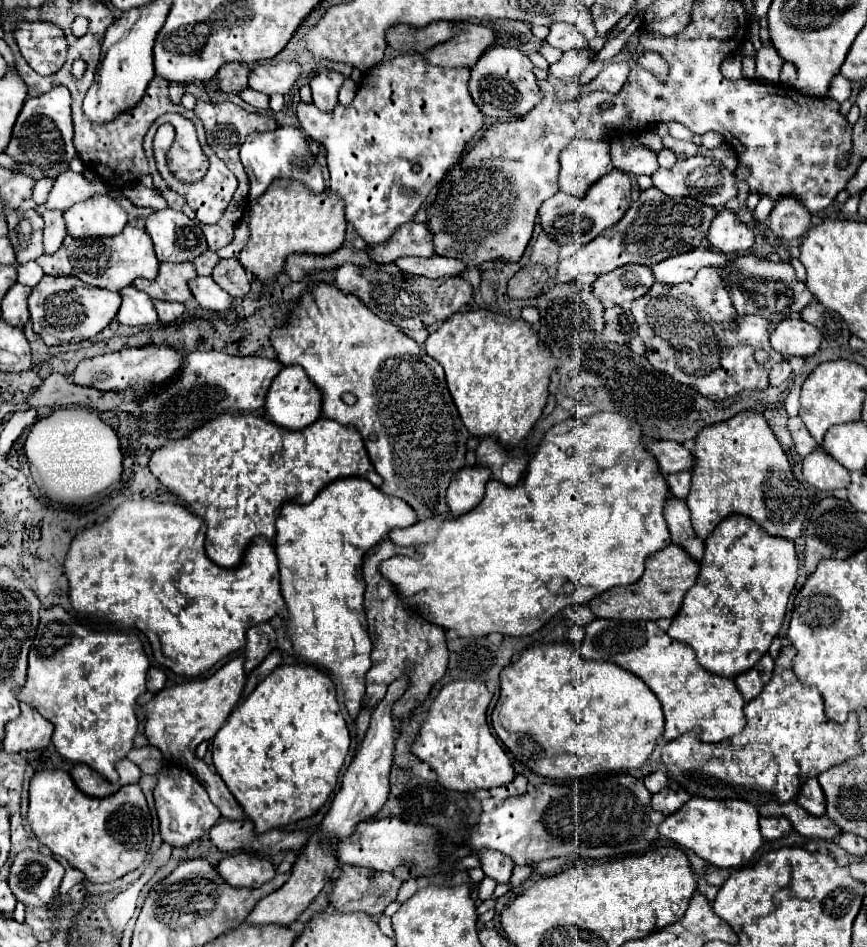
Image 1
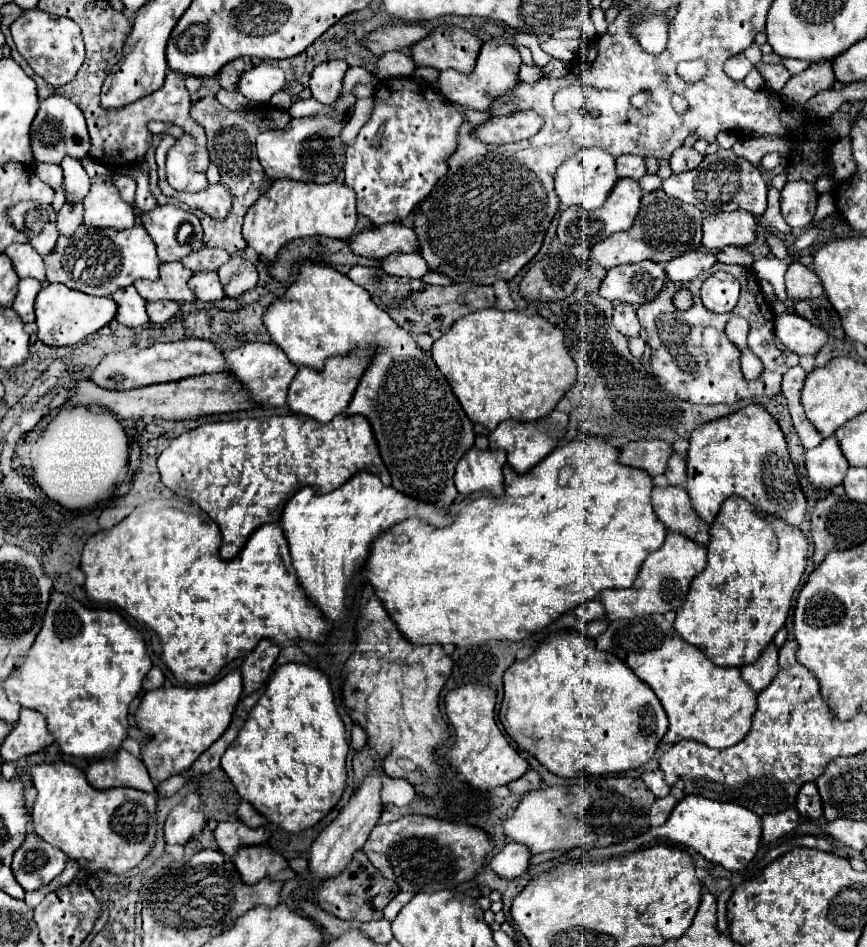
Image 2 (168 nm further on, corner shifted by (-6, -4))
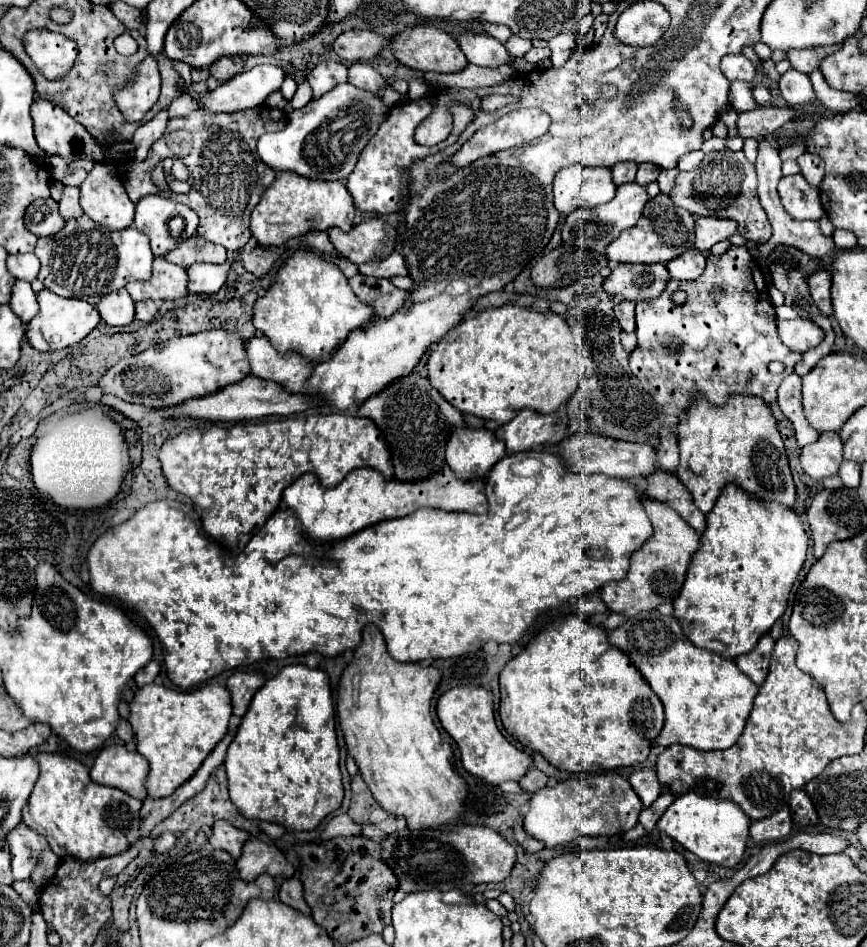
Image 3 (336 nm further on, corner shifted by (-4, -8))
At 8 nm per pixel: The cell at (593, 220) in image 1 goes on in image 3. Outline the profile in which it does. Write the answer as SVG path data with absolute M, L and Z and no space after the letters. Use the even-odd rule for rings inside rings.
M630 183L630 185L620 185L618 191L616 191L616 197L610 201L610 203L604 203L604 205L598 205L594 209L576 209L572 211L566 221L564 221L564 227L562 227L562 241L564 243L578 243L582 247L588 247L588 249L606 249L608 243L612 243L620 231L624 229L630 229L636 225L636 221L640 219L642 215L642 209L648 201L648 193L642 185L638 183Z

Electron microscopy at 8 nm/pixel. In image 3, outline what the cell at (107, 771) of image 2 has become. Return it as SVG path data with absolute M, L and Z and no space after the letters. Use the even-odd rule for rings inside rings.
M110 745L102 749L94 761L90 777L94 783L118 787L130 797L142 801L148 797L148 761L138 751L126 751L124 745Z

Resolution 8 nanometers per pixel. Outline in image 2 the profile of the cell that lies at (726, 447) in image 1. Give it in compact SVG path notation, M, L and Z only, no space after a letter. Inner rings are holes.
M748 405L720 421L700 425L690 435L686 459L686 491L690 501L708 523L714 521L722 501L736 493L786 523L800 527L806 513L806 497L798 485L794 463L776 419L762 405Z

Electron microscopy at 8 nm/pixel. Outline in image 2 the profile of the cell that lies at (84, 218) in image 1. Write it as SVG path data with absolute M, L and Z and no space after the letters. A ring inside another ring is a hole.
M96 177L90 181L92 189L84 197L84 225L88 227L116 227L130 229L134 227L134 207L122 201L112 179Z

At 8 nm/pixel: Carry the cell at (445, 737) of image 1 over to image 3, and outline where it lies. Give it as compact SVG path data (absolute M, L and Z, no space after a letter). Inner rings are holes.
M462 685L448 689L440 695L436 713L442 727L458 743L462 753L462 765L470 775L480 777L490 785L500 785L504 781L520 781L522 775L532 767L532 757L522 749L514 747L496 727L492 693L484 687Z

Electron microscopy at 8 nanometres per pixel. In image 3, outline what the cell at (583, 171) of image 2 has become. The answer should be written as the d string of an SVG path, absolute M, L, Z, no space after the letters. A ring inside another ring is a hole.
M580 163L562 167L554 179L554 207L568 215L578 207L592 209L612 201L616 185L608 167L584 167Z

